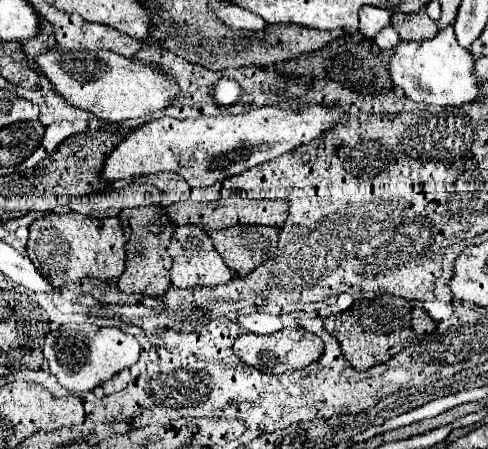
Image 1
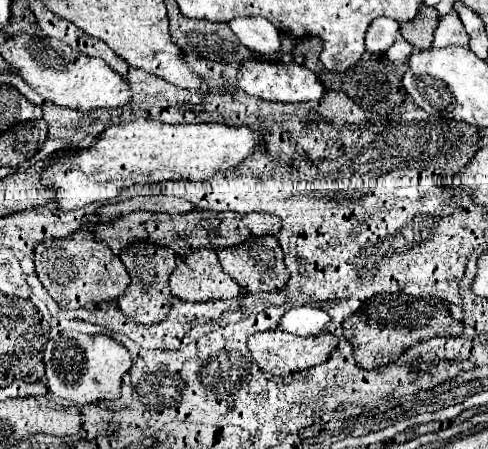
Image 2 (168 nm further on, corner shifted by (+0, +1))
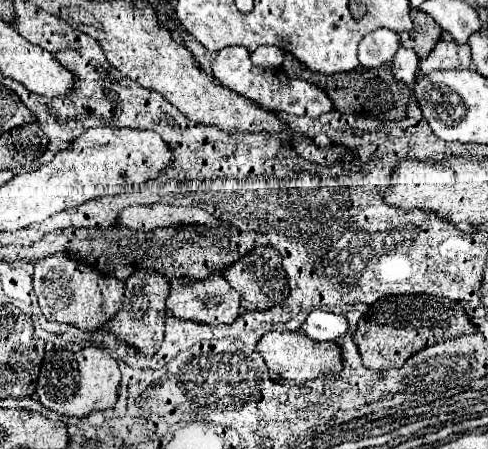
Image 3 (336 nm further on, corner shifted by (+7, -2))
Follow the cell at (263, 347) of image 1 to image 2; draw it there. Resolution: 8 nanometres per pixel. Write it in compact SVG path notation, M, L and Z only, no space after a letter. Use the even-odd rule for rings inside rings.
M266 330L266 332L256 332L248 338L248 350L252 354L252 360L262 370L268 370L268 374L274 374L274 376L288 376L292 372L300 372L326 362L330 358L330 352L336 348L336 344L338 344L336 336L328 332L316 338L304 338L304 336L286 334L280 330Z

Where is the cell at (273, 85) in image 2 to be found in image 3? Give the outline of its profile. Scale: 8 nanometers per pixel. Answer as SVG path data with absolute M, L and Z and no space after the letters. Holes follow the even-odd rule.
M225 47L217 53L217 57L211 63L213 69L213 77L227 89L255 101L259 107L265 107L269 111L283 111L287 115L307 115L307 117L319 117L327 111L333 109L331 99L327 97L327 93L323 89L319 89L313 83L301 81L301 79L289 79L285 73L275 71L275 69L263 69L263 67L255 67L249 51L245 51L245 47Z

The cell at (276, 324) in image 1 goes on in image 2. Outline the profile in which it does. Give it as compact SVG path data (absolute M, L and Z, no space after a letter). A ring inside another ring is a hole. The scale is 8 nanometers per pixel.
M300 306L300 308L292 308L284 312L276 328L296 336L310 336L310 334L324 332L328 324L330 324L330 316L324 310Z

